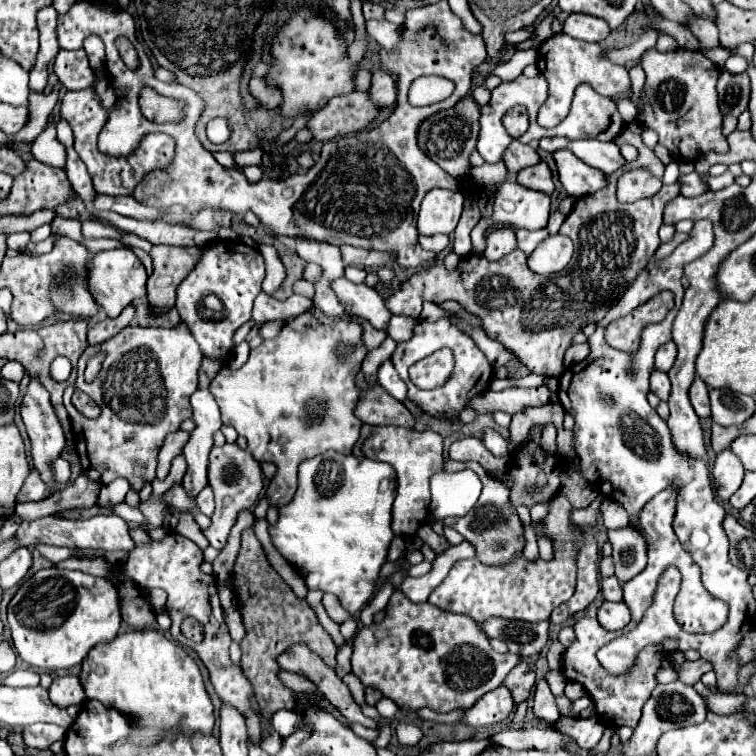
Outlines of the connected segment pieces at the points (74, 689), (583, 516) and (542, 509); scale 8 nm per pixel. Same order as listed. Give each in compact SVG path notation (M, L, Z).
M69 674L53 680L49 688L49 698L55 706L71 706L71 704L81 706L87 700L77 676L69 676Z
M599 494L597 496L597 500L589 506L589 508L585 508L585 510L576 510L573 509L571 513L571 518L579 528L583 528L583 530L593 530L595 526L597 526L597 522L599 522L599 506L601 506L601 502L605 500L605 496L603 494Z
M552 498L549 502L537 503L530 509L530 516L533 522L541 521L549 512L549 505L554 500Z

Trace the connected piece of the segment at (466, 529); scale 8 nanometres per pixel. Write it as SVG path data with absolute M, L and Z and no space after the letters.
M445 460L445 466L443 466L447 472L457 472L457 470L465 470L465 468L471 468L483 482L483 492L479 496L479 502L477 506L463 518L445 518L443 524L445 526L451 526L455 528L465 540L469 540L475 548L477 548L477 558L483 562L483 564L505 564L511 560L511 556L515 552L521 552L523 546L525 546L525 540L523 540L523 526L521 526L521 520L515 512L515 508L511 506L509 502L509 488L495 480L493 476L489 476L477 462L455 462L455 460Z

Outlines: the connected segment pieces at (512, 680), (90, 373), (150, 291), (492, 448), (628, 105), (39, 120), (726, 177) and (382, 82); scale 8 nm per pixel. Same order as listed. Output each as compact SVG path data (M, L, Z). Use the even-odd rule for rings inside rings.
M523 660L521 664L517 664L505 678L505 686L509 688L517 704L529 698L533 684L535 684L535 664L531 660Z
M97 352L89 362L87 362L87 370L85 370L85 382L93 382L95 376L99 374L101 366L105 360L105 352Z
M153 246L149 256L153 258L153 274L147 280L147 302L155 314L165 314L175 306L175 290L197 258L197 246Z
M485 430L483 444L487 446L487 450L493 456L505 456L507 454L507 440L501 438L501 434L497 434L495 430Z
M619 100L617 102L617 108L619 108L619 112L621 112L621 118L629 124L629 122L633 122L635 118L637 118L637 114L639 114L639 110L635 108L635 104L631 102L631 100Z
M59 83L58 94L51 94L51 96L45 96L43 92L37 92L37 90L31 90L31 92L29 92L29 114L31 114L31 118L29 118L29 124L25 124L25 128L15 134L19 140L31 142L33 138L39 136L39 132L43 132L43 128L45 128L45 124L47 124L47 116L53 112L53 108L55 108L55 104L58 102L60 87L61 84Z
M725 172L725 174L721 174L721 176L717 176L717 178L713 178L713 176L709 176L709 174L705 174L705 182L707 182L707 188L709 190L721 190L721 188L725 188L725 186L729 186L729 184L733 184L733 174L731 172Z
M373 72L373 84L369 90L373 102L381 108L389 108L397 98L397 80L389 72Z

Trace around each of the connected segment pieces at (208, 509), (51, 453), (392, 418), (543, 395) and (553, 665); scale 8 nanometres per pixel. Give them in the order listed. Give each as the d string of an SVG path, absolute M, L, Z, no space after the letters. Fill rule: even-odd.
M209 486L199 492L199 496L197 496L197 508L199 508L205 516L209 517L213 514L213 510L215 510L214 494Z
M31 378L29 386L27 386L27 394L21 402L21 418L27 426L27 434L31 438L31 456L33 456L33 464L35 468L41 472L41 478L45 480L45 484L55 484L53 476L51 476L51 468L49 464L61 454L61 450L65 448L65 434L63 434L63 428L61 428L61 422L51 406L51 398L49 398L49 392L45 390L45 386Z
M379 384L367 386L365 392L361 392L361 400L357 404L357 418L363 424L371 426L403 426L403 428L415 426L415 418L407 410L407 406L397 398L393 398Z
M545 386L539 388L507 388L501 392L487 390L481 396L475 396L469 406L475 408L479 414L503 410L507 414L523 412L529 406L545 406L549 390Z
M555 641L548 653L547 661L551 670L560 670L562 666L562 657L564 655L565 648L560 644L559 641Z

